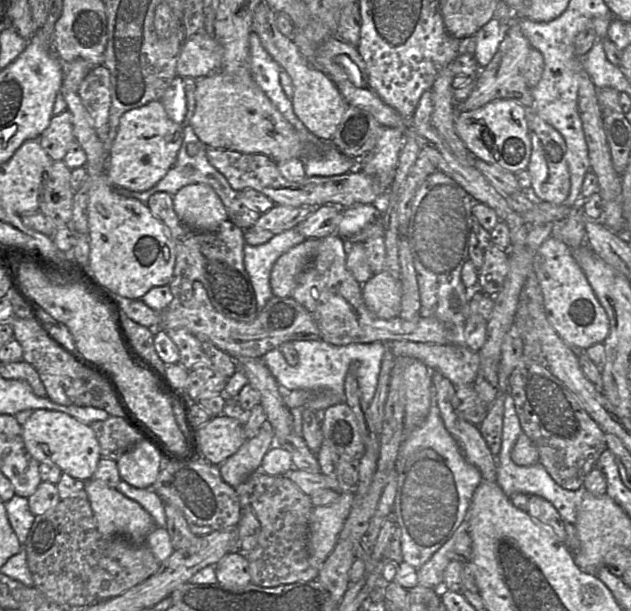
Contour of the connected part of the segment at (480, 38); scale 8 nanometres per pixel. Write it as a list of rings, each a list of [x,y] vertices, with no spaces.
[[[492,18],[474,35],[476,56],[473,57],[481,69],[490,63],[504,37],[505,27],[496,18]]]

